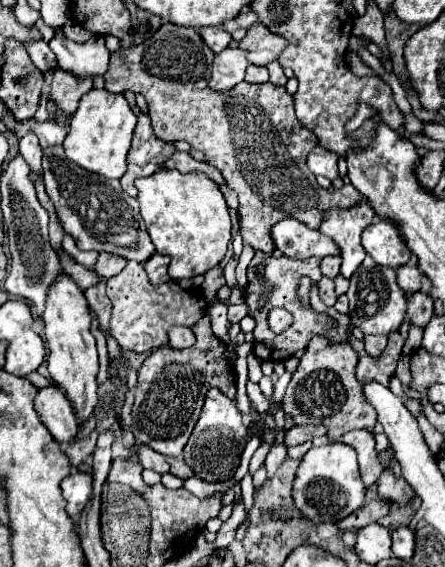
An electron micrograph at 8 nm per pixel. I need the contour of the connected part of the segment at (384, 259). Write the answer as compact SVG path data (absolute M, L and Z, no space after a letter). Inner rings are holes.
M380 219L368 225L362 233L362 245L376 263L394 269L408 263L412 255L406 241L402 241L398 225L390 219Z

